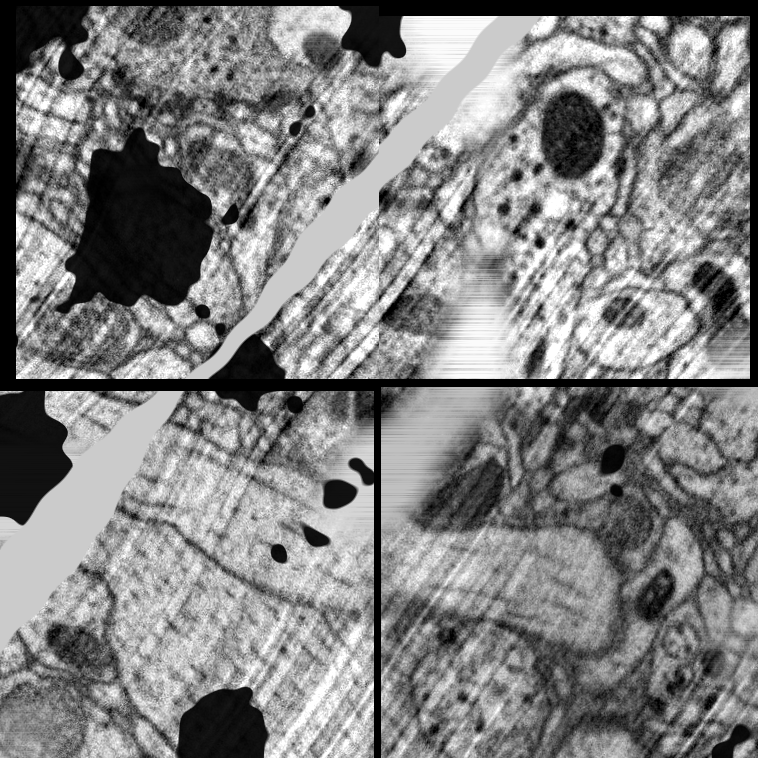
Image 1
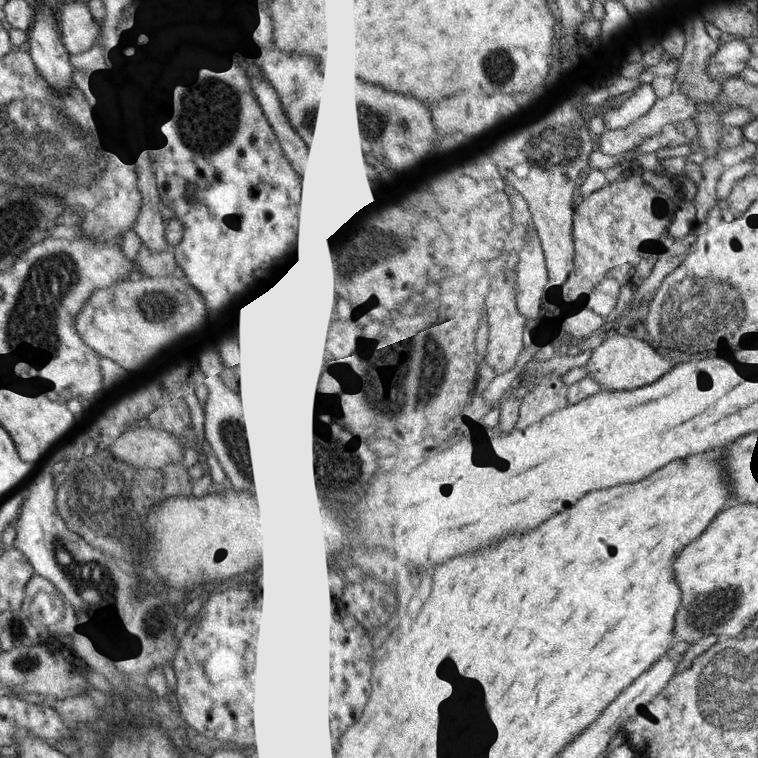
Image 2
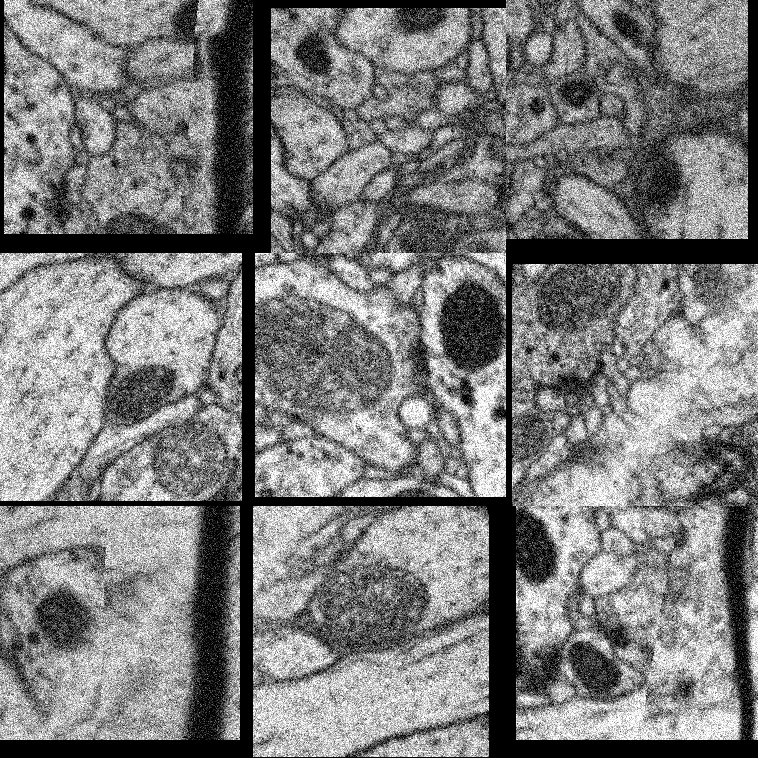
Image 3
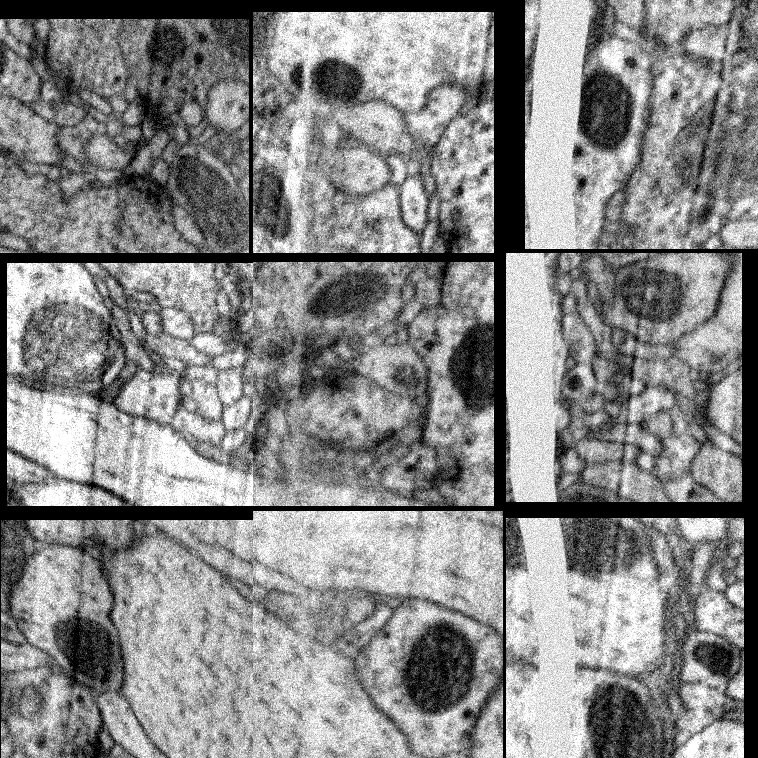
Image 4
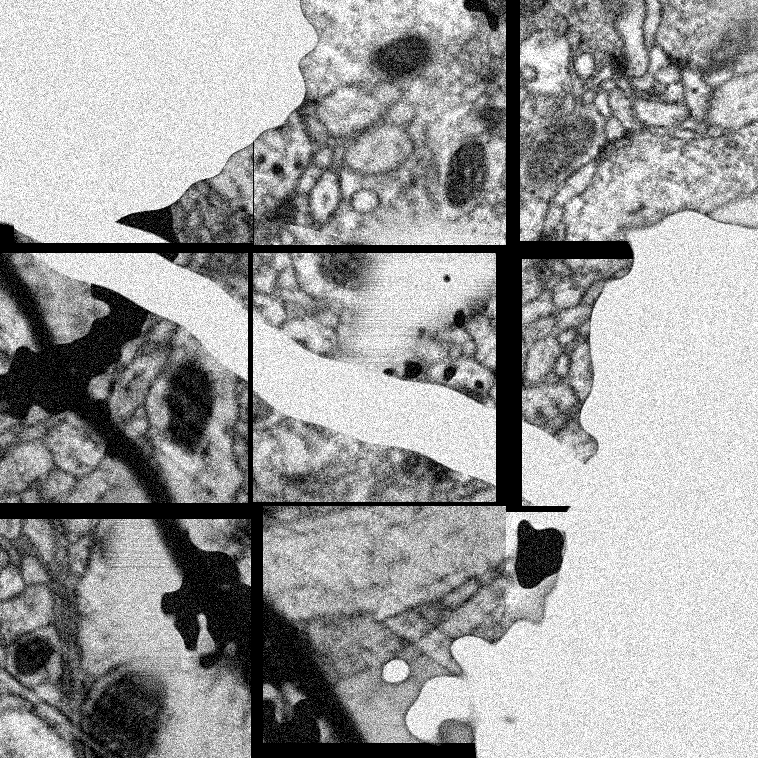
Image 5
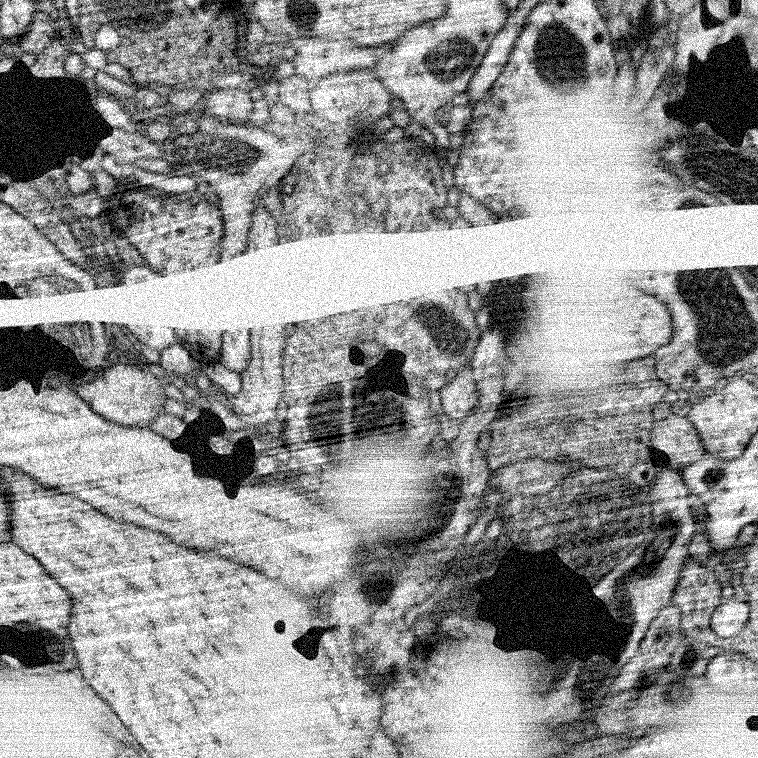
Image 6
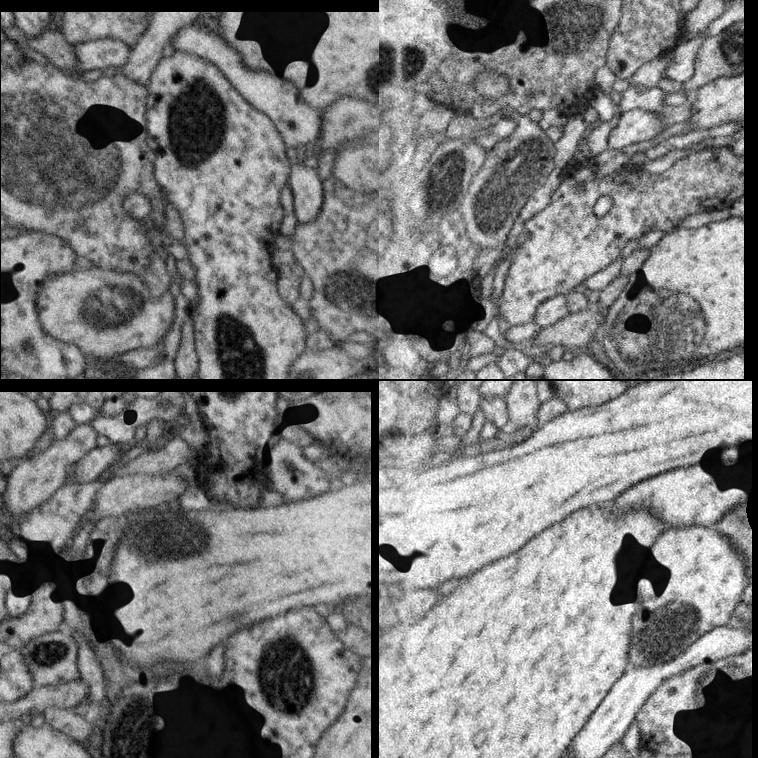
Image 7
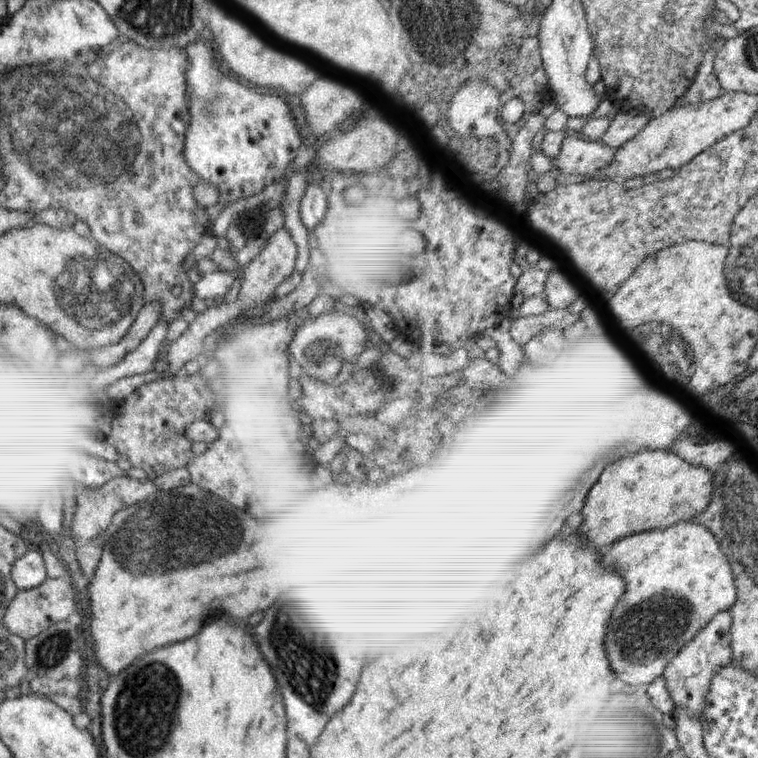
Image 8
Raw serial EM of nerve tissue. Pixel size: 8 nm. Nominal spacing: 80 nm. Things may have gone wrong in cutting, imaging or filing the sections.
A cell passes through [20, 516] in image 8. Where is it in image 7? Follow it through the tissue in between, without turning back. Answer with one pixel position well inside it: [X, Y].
[34, 481]

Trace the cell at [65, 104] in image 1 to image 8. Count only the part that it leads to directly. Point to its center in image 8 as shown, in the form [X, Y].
[580, 156]

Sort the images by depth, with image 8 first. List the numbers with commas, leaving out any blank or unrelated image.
8, 5, 4, 7, 3, 1, 2, 6

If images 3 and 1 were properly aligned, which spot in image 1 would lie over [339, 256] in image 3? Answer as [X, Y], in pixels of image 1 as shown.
[705, 75]

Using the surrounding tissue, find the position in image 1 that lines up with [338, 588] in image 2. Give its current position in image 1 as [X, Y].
[445, 623]

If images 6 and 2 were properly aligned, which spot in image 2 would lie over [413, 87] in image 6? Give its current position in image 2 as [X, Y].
[409, 147]

